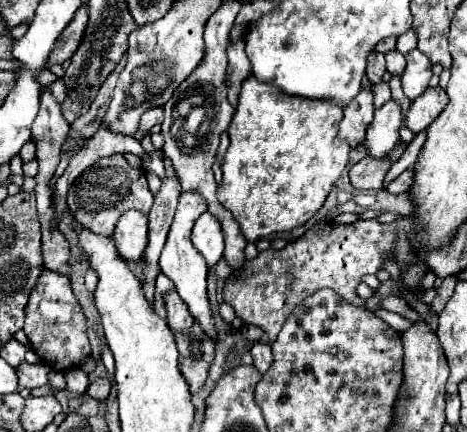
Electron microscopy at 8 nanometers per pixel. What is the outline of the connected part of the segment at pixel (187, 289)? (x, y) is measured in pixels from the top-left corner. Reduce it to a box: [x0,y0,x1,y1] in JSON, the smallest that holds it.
[159,193,217,339]

